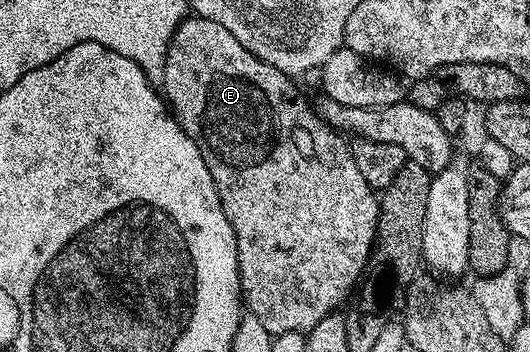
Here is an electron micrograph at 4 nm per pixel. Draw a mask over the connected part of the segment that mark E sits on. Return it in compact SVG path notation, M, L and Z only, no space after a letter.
M188 16L175 29L173 39L167 48L167 58L163 68L161 93L169 106L169 112L175 121L197 143L205 163L209 167L209 175L213 175L213 183L217 187L217 195L221 199L221 207L233 227L233 235L237 239L237 263L239 264L239 288L246 312L261 319L261 327L273 335L281 333L307 334L310 329L317 327L325 315L336 312L339 304L356 292L357 286L366 270L371 250L375 247L375 232L379 222L379 197L376 190L371 189L351 154L348 138L337 129L326 125L319 114L315 112L312 102L306 101L299 94L292 78L282 73L277 67L265 63L257 55L249 52L245 46L221 23L213 23L213 19Z

